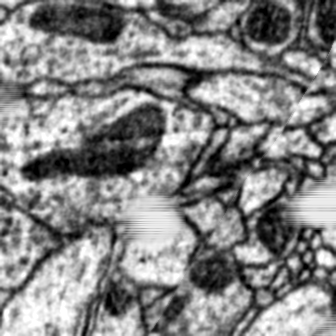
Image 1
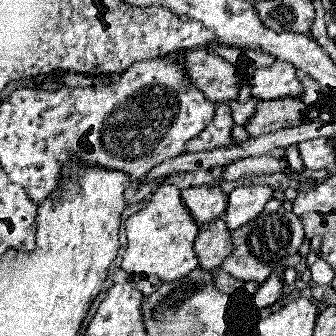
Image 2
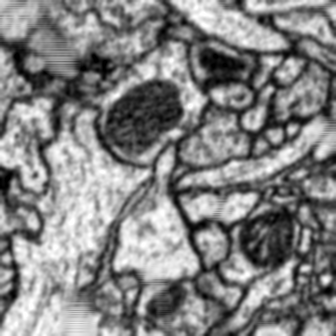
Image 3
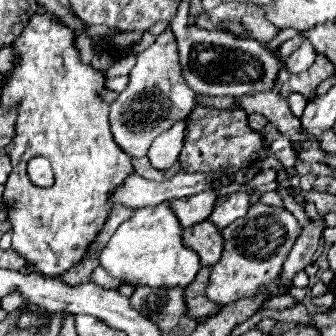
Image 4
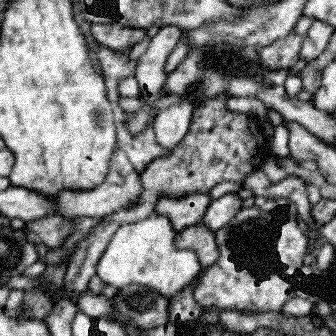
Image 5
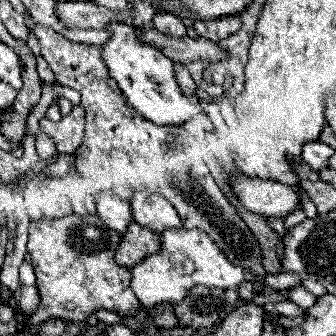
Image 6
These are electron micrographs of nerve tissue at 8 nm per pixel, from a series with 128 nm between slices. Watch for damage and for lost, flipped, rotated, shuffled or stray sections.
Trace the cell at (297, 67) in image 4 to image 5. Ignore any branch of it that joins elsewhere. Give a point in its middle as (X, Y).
(318, 37)

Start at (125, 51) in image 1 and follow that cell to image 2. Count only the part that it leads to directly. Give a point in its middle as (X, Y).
(53, 26)

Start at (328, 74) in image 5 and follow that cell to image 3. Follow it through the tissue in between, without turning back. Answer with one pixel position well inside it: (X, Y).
(257, 169)

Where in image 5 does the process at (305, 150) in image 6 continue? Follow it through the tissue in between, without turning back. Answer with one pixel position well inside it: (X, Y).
(0, 165)

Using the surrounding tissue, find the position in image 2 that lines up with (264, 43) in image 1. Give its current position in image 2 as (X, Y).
(271, 30)

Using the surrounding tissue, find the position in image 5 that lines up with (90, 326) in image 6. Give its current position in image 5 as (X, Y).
(239, 324)

